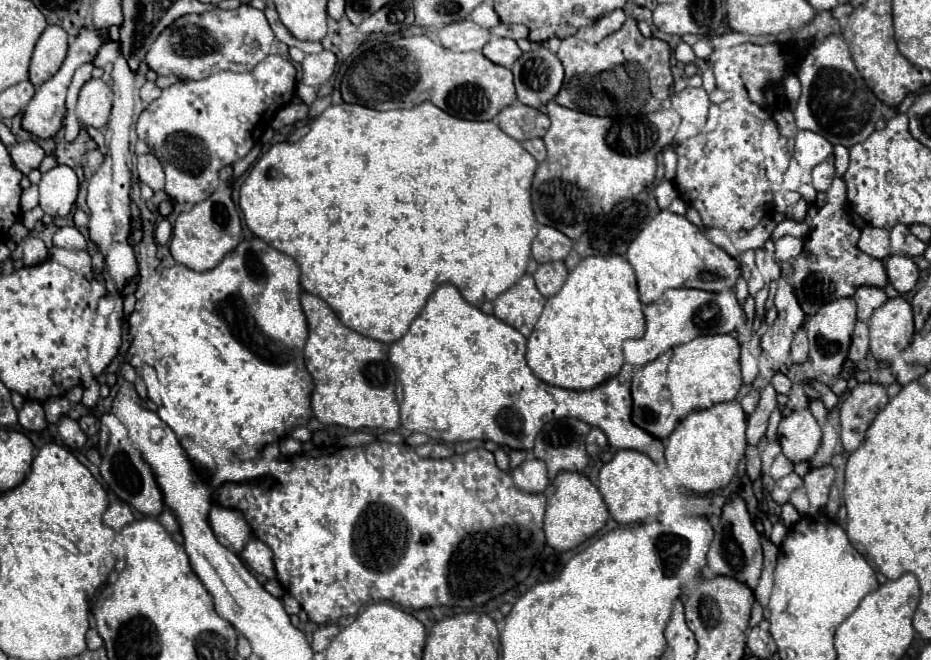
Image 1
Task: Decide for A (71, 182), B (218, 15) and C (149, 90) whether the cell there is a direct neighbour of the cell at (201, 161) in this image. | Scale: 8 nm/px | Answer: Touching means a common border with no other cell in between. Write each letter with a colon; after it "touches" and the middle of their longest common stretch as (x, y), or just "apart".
A: apart
B: touches (229, 70)
C: touches (155, 99)

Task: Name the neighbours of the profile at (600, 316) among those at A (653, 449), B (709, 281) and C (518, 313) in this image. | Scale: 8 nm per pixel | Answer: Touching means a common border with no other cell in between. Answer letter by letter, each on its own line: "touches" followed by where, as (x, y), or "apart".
A: touches (562, 386)
B: touches (635, 278)
C: touches (538, 318)

